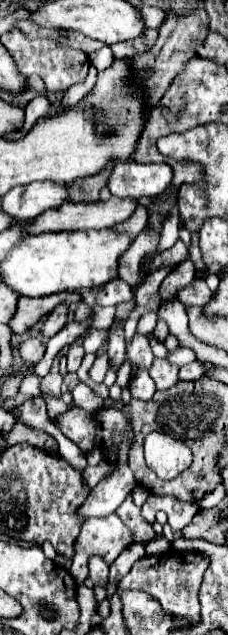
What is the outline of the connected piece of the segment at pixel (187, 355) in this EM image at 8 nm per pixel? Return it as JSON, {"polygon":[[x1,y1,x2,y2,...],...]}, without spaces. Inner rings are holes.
{"polygon":[[181,347,181,349,177,349,177,351,173,351,171,355,169,355,169,361,177,361,177,365,185,365,185,363,189,363,189,361,195,361,195,355,193,355,193,351,191,349,185,349,185,347]]}

